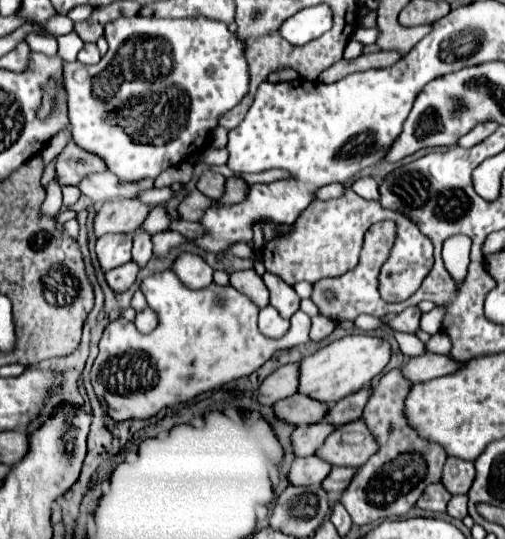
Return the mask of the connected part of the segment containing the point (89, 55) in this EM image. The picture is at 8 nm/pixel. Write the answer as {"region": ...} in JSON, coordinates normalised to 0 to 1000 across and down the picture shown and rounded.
{"region":[[[172,80],[172,83],[168,83],[160,95],[156,95],[152,109],[156,109],[160,117],[196,117],[200,102],[196,102],[192,83],[188,83],[188,80]]]}

